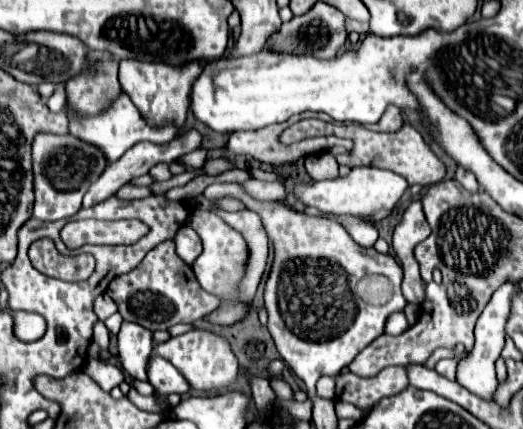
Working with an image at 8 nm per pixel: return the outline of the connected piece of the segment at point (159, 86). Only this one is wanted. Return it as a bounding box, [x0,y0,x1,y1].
[120,58,202,128]

